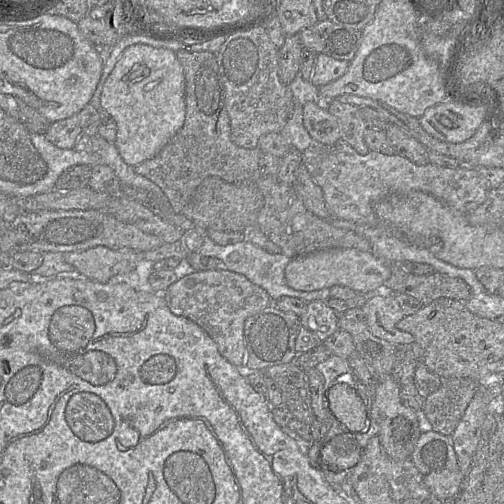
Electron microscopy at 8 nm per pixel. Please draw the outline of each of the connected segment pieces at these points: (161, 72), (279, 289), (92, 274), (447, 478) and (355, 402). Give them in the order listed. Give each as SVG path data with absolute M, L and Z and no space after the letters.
M146 44L126 48L105 80L100 102L116 123L114 145L123 161L135 167L153 158L185 122L185 79L176 53Z
M198 234L202 236L202 244L198 253L205 256L216 257L224 263L224 267L239 274L244 275L252 283L263 288L273 301L277 301L284 296L295 297L306 301L307 303L315 300L326 301L330 297L329 288L315 290L311 292L292 289L286 282L285 268L291 261L291 258L282 253L269 253L263 248L249 242L241 241L235 244L219 245L215 243L207 234Z
M96 246L64 253L64 257L79 276L107 283L115 275L127 274L134 270L141 254L133 250L113 250L106 246Z
M425 427L410 459L438 500L451 502L458 496L464 477L450 437Z
M339 382L328 393L330 412L351 433L364 429L365 406L361 397L349 385Z

